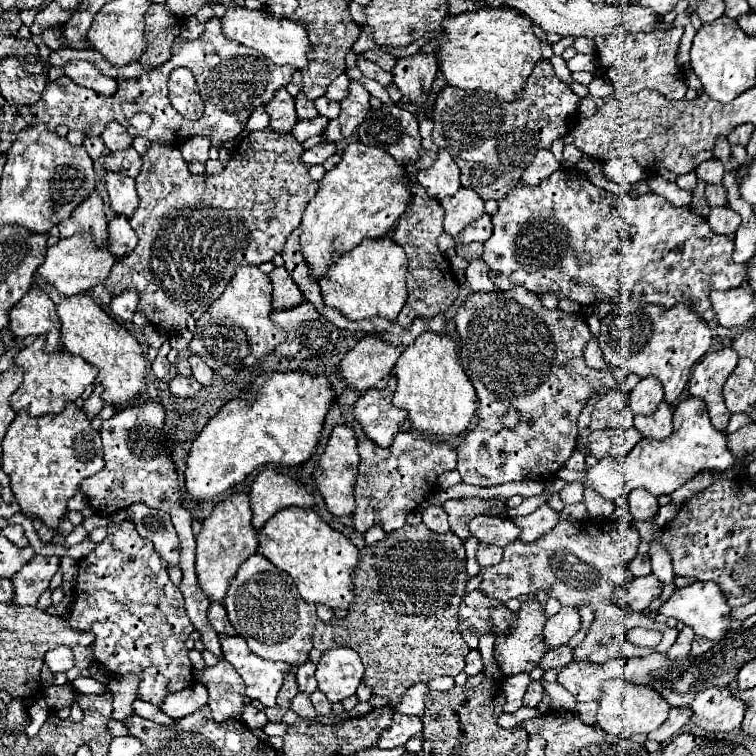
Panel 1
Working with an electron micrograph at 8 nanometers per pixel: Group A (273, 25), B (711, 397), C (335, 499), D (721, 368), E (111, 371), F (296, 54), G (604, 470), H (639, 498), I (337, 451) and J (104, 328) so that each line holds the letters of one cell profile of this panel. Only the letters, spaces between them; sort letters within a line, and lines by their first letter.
A F
B D
C I
E J
G
H

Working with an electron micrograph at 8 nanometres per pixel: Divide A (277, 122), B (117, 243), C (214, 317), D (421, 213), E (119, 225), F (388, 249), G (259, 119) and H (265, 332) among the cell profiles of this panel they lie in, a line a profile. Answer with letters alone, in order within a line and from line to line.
A
B E
C H
D
F
G

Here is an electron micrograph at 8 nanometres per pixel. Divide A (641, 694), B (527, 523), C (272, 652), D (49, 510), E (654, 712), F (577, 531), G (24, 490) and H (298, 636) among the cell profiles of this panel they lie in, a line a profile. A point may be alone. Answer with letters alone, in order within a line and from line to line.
A E
B
C H
D G
F

